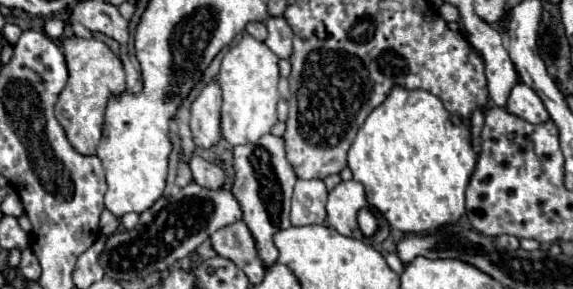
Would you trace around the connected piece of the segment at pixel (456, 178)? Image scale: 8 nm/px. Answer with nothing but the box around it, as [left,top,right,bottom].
[349,87,477,233]

